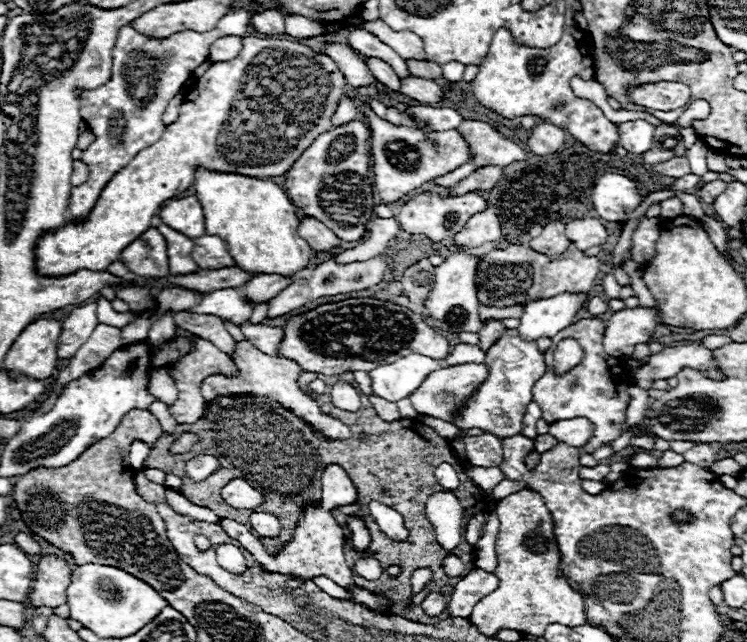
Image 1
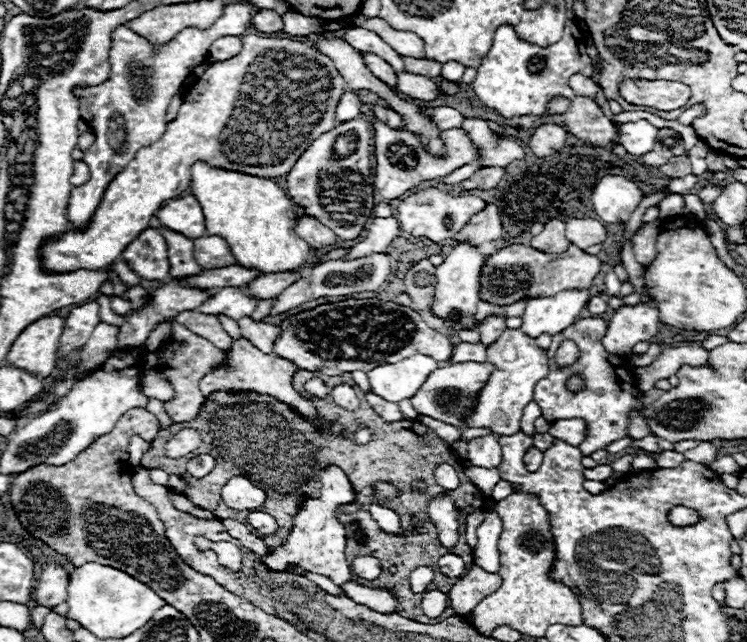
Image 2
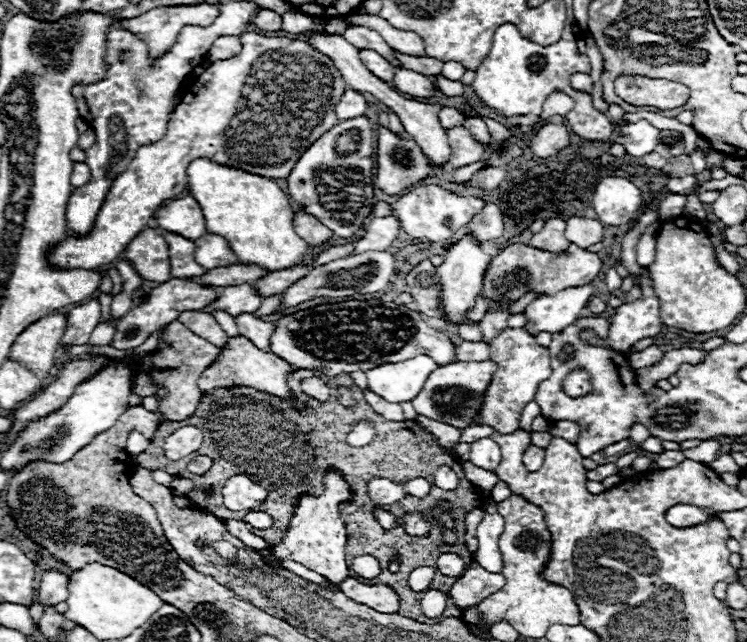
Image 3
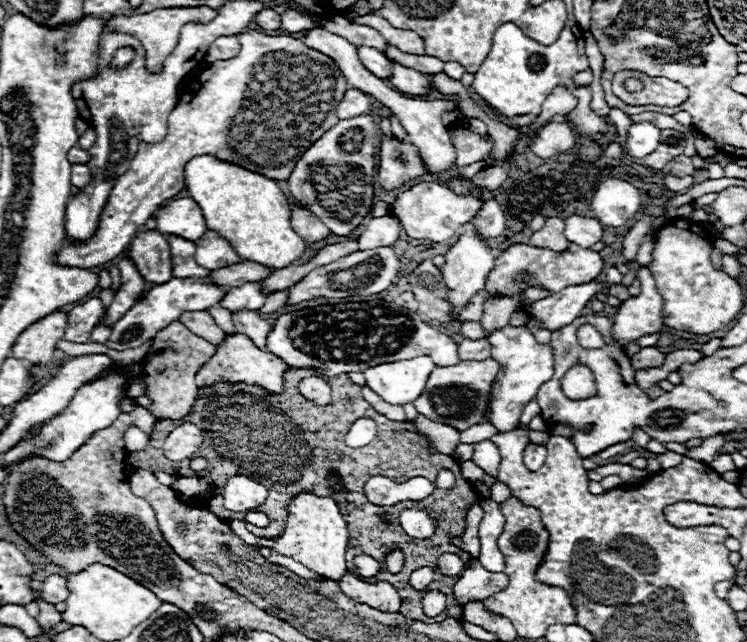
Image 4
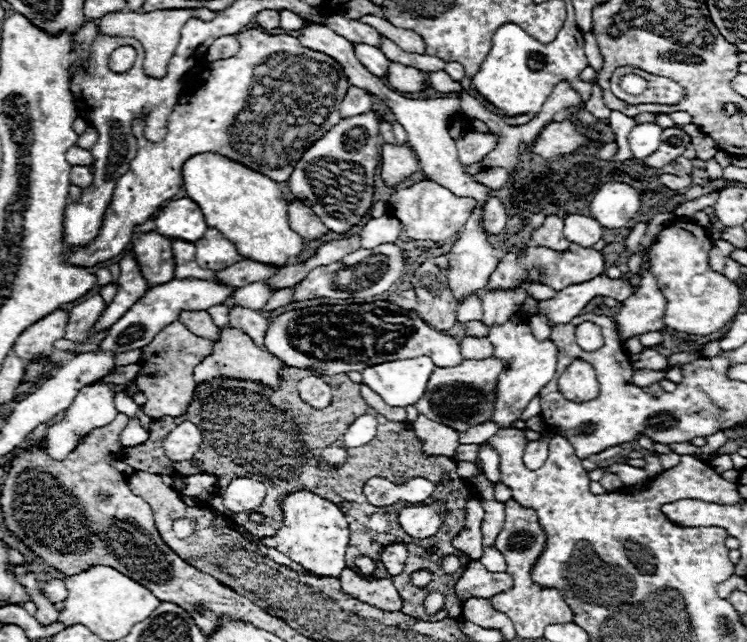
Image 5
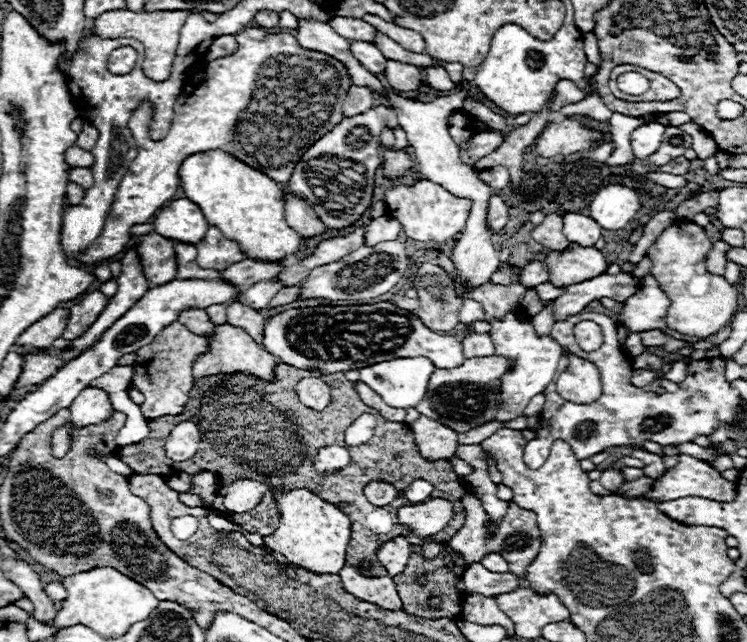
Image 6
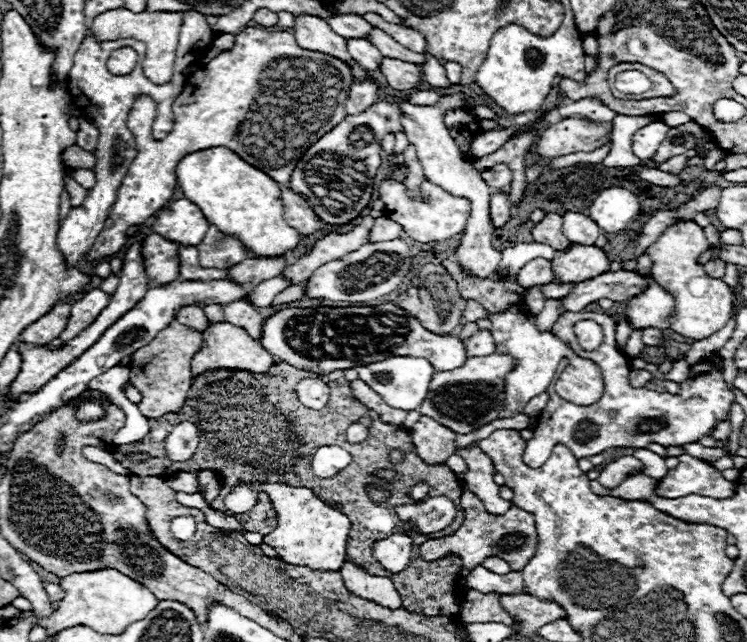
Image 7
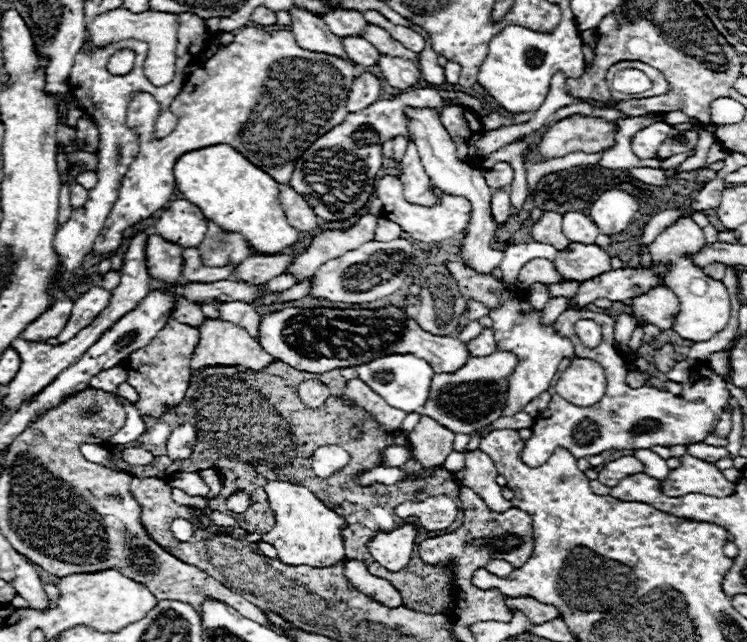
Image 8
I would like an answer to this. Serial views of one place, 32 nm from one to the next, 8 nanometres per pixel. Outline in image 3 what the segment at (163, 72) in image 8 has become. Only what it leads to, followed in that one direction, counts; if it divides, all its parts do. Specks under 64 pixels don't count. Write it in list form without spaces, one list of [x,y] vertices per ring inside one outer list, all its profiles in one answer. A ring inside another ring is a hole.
[[[210,4],[166,6],[166,8],[154,8],[154,10],[150,10],[150,12],[144,12],[144,14],[140,14],[140,16],[128,18],[128,20],[118,20],[118,28],[128,30],[128,32],[136,34],[140,40],[144,40],[144,44],[148,46],[150,60],[154,62],[158,60],[158,58],[162,58],[162,56],[174,46],[174,40],[178,38],[182,26],[186,26],[186,24],[198,24],[198,26],[212,24],[218,14],[220,14],[220,8],[218,8],[218,6],[210,6]]]

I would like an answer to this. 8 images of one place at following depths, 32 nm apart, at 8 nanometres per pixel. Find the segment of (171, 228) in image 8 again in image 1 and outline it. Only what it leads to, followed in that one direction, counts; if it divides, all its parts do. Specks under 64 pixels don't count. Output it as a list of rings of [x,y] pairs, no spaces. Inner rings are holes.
[[[188,196],[182,200],[174,200],[168,206],[158,210],[158,216],[162,222],[176,232],[188,236],[188,238],[198,238],[206,232],[204,228],[204,214],[202,206],[196,196]]]

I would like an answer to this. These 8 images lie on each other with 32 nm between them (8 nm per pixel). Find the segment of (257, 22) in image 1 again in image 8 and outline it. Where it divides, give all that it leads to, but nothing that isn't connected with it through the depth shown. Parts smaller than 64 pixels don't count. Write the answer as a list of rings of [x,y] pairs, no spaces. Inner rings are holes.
[[[261,6],[252,12],[250,20],[256,22],[256,24],[262,24],[262,26],[272,26],[272,24],[276,24],[276,14],[270,9]]]

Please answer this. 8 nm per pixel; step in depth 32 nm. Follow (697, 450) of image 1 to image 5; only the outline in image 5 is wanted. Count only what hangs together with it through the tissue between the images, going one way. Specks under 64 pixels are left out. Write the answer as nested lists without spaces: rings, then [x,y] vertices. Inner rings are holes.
[[[720,430],[720,432],[716,432],[716,434],[712,434],[712,436],[708,436],[708,444],[706,446],[702,446],[702,452],[716,452],[724,442],[728,440],[728,436],[726,436],[726,430]]]

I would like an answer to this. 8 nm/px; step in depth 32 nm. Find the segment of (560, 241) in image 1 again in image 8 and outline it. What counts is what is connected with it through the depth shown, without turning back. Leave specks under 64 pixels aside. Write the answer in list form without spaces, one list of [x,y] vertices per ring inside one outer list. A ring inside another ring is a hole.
[[[544,212],[542,218],[538,222],[534,222],[532,236],[536,242],[550,244],[556,250],[570,246],[570,240],[562,234],[562,214],[558,214],[558,212]]]

